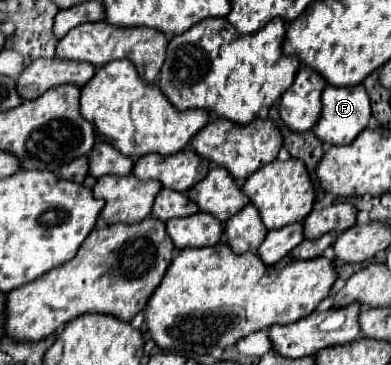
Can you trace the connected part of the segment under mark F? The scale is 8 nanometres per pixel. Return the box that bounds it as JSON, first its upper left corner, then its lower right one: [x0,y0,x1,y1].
[312,85,370,145]

